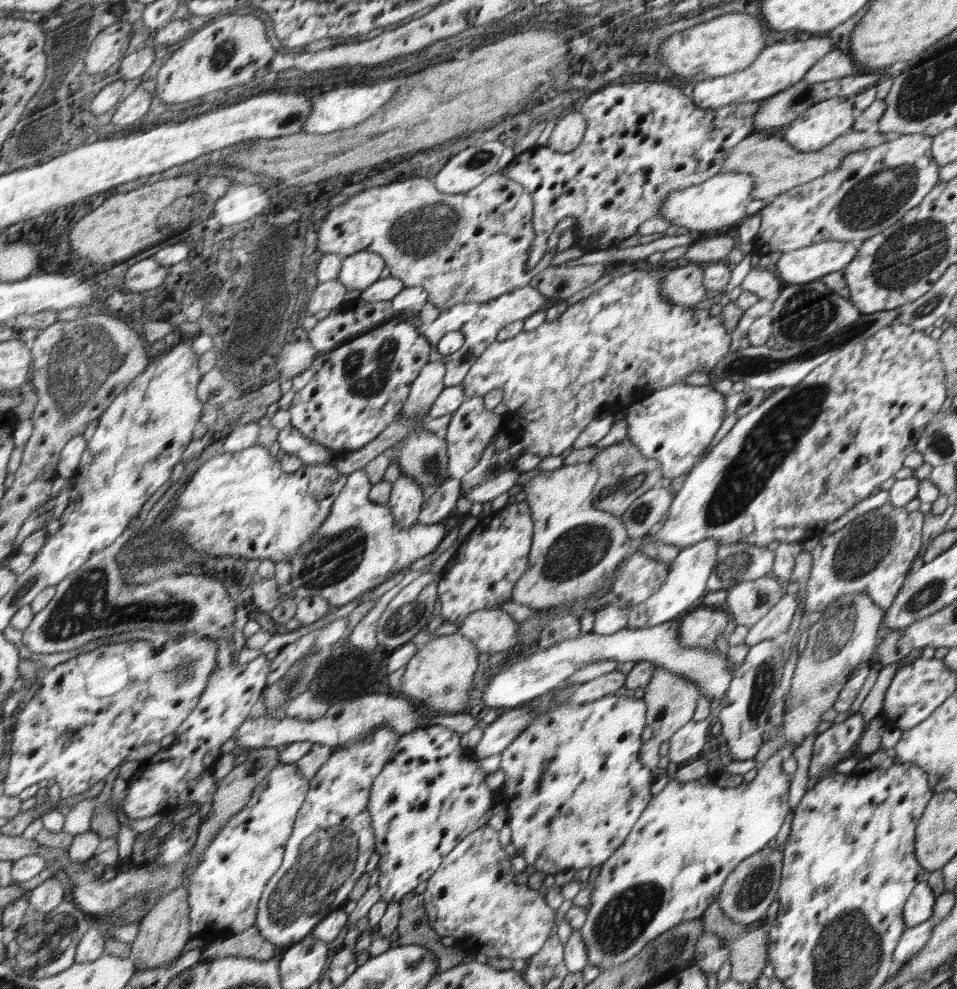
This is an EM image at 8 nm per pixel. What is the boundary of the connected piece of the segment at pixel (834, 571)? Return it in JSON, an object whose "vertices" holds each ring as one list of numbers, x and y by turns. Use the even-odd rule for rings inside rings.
{"vertices":[[886,502,822,538,811,552,812,568,806,583,804,612,825,612,828,605,852,593,867,594,878,606,890,608,920,552,922,514,920,510,908,512,904,507]]}

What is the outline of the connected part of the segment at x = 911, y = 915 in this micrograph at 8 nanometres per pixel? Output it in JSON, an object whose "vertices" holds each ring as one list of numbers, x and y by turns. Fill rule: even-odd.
{"vertices":[[919,882,914,892,908,897,906,908,903,909,906,926,912,928,928,921,934,912,936,899,928,883]]}

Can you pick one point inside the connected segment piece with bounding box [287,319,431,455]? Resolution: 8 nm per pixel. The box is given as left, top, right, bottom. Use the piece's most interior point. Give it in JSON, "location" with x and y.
{"location":[364,385]}

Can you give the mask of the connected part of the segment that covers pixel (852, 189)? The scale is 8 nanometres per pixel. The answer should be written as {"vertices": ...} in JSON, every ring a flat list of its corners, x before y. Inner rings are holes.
{"vertices":[[927,134,894,135,882,145,850,154,841,162,838,169,804,185,795,186,794,189,767,203,765,207,760,207,758,213,761,216,761,226,758,234,751,241,751,255,773,256,830,240,861,246,868,238,891,228,896,221,900,221,915,206,922,203,922,198,929,194,930,188,934,186,934,184,920,184,920,172,928,168,930,160,934,157,930,156,930,142,933,140,934,138],[910,168,912,174,916,176,912,192,910,192]]}

